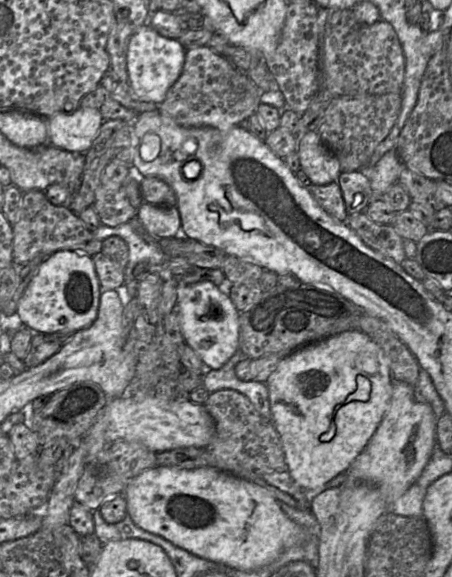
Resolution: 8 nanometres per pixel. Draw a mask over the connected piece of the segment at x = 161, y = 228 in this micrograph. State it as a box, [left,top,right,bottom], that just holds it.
[136,202,187,238]

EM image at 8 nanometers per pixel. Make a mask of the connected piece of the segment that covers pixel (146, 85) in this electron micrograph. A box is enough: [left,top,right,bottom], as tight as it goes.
[127,23,186,103]

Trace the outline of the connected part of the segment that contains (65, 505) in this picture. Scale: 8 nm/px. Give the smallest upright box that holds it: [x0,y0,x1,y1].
[41,391,214,529]

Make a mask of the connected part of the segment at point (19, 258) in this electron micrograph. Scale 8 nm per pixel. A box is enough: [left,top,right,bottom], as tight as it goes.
[13,191,101,264]

